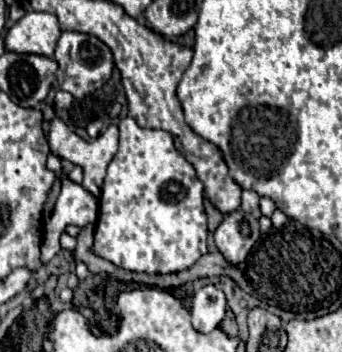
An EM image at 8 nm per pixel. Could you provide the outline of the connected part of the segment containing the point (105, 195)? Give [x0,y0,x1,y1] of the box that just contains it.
[94,116,208,274]

